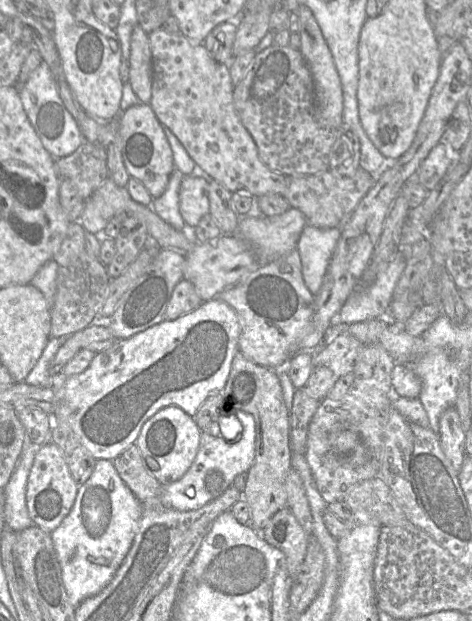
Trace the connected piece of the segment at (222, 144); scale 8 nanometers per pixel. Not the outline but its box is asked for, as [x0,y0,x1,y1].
[148,29,288,198]

